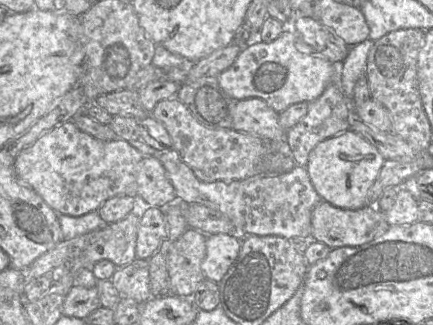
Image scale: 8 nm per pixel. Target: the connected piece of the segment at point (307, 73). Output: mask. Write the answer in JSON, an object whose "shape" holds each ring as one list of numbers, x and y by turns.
{"shape":[[294,16,292,26,288,26,274,41,265,43,258,39,242,48,234,63,217,76,219,86,233,99,260,98,273,110,280,113,289,106,299,102,311,102,324,92,326,87,335,82,339,65,336,65,324,57,309,55,298,51,295,47]]}

